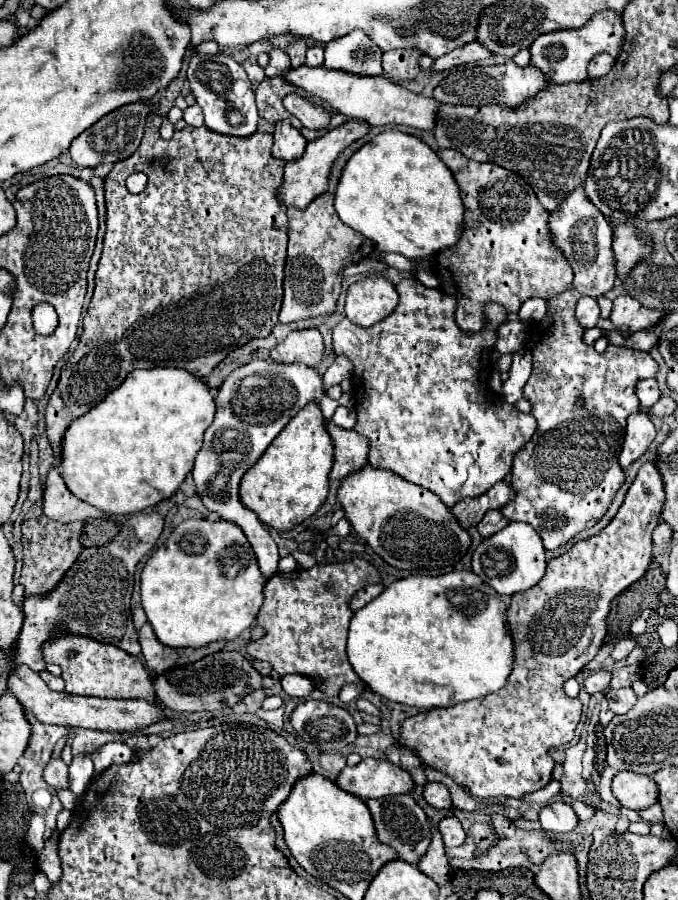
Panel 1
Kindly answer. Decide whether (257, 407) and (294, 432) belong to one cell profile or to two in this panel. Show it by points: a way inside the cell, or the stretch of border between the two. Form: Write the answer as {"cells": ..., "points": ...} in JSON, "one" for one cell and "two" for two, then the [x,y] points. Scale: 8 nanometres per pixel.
{"cells":"two","points":[[268,448],[279,437],[280,432],[288,425],[288,422],[302,408],[306,407]]}

